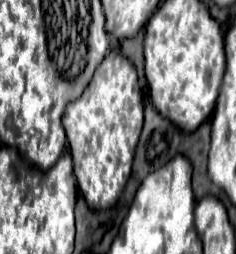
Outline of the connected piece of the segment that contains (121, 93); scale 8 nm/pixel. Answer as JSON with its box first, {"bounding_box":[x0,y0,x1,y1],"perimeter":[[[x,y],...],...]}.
{"bounding_box":[62,50,144,210],"perimeter":[[[111,50],[95,70],[83,96],[71,102],[62,116],[79,192],[91,210],[113,208],[131,176],[135,146],[144,122],[144,97],[137,84],[135,66],[117,50]]]}

